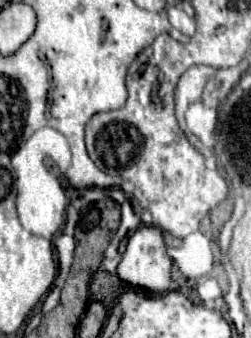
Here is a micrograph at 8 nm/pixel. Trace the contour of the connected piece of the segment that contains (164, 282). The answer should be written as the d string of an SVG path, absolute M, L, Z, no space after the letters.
M144 226L130 236L122 262L118 264L118 276L130 286L162 294L168 292L172 282L170 266L172 262L166 256L162 232Z

